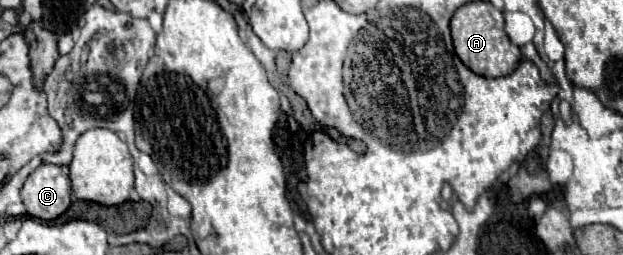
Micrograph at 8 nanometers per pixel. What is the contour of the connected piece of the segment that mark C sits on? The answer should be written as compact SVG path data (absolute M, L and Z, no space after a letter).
M44 163L28 175L20 195L30 217L44 221L56 219L72 203L70 177L62 167Z

